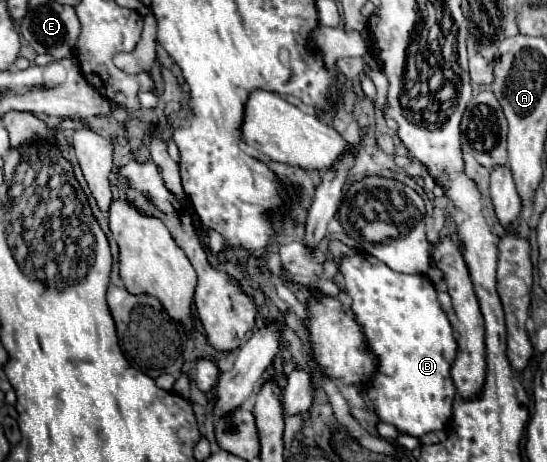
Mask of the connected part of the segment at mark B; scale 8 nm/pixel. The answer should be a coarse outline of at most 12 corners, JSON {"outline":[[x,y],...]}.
{"outline":[[342,258],[378,356],[364,394],[416,438],[446,428],[458,344],[428,276]]}

